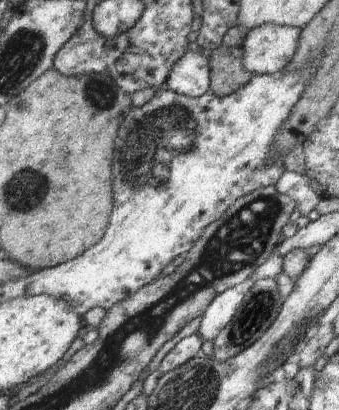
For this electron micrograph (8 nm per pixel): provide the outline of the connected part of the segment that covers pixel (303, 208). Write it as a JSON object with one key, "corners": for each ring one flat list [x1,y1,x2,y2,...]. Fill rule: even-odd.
{"corners":[[286,171,275,184,276,190,280,194,285,194,294,199,297,204,297,215,307,216,315,209,322,196,315,191,315,185,306,175,296,174,296,172]]}

